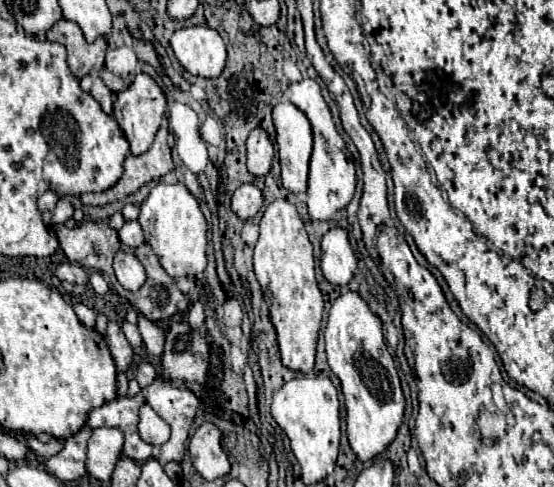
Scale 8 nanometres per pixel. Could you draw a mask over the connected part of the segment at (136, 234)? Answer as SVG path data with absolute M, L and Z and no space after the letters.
M138 220L126 222L126 224L120 228L118 236L120 236L120 240L122 240L126 246L130 246L130 248L136 248L136 246L144 244L144 232L142 232L142 226L140 226Z

